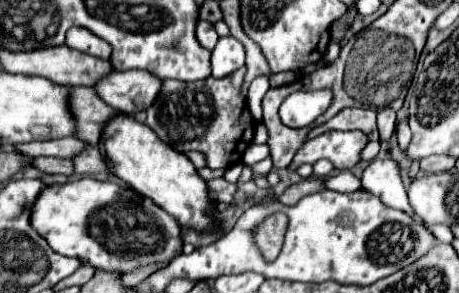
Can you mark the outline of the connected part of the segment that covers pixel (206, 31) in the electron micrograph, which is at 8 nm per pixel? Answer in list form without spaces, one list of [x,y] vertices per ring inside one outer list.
[[[200,20],[198,26],[196,26],[196,38],[198,38],[198,42],[200,42],[204,48],[212,50],[212,46],[216,46],[216,42],[218,42],[220,36],[218,36],[214,24]]]

